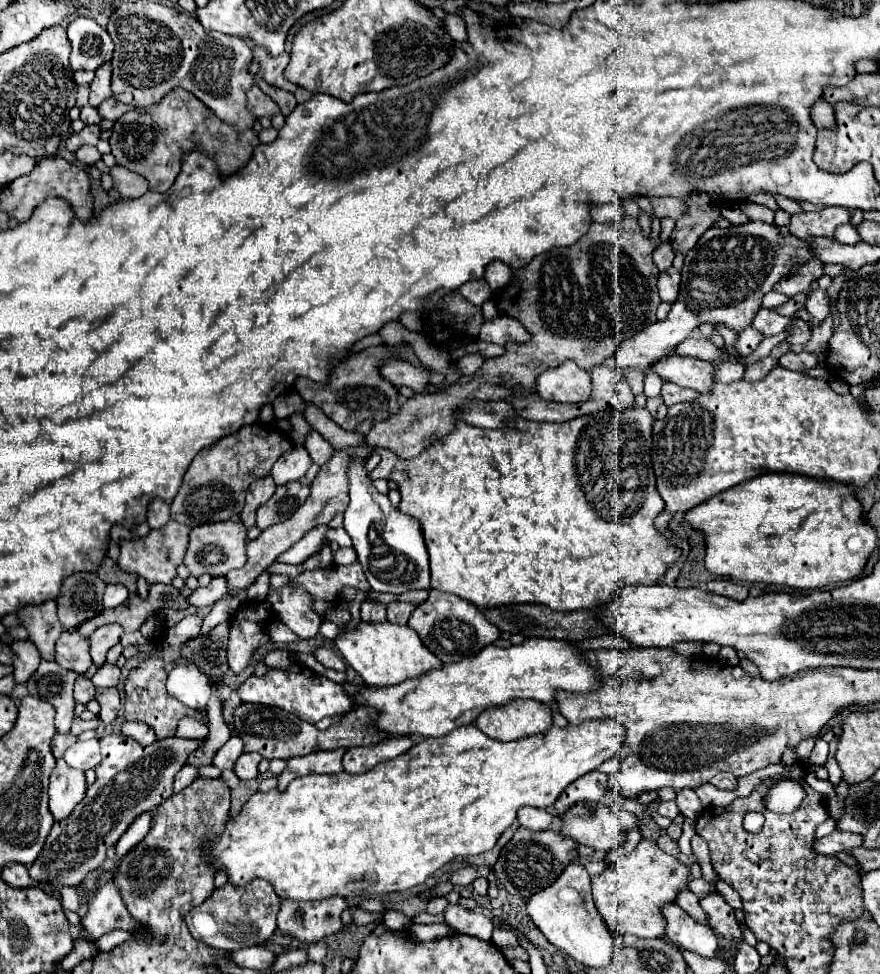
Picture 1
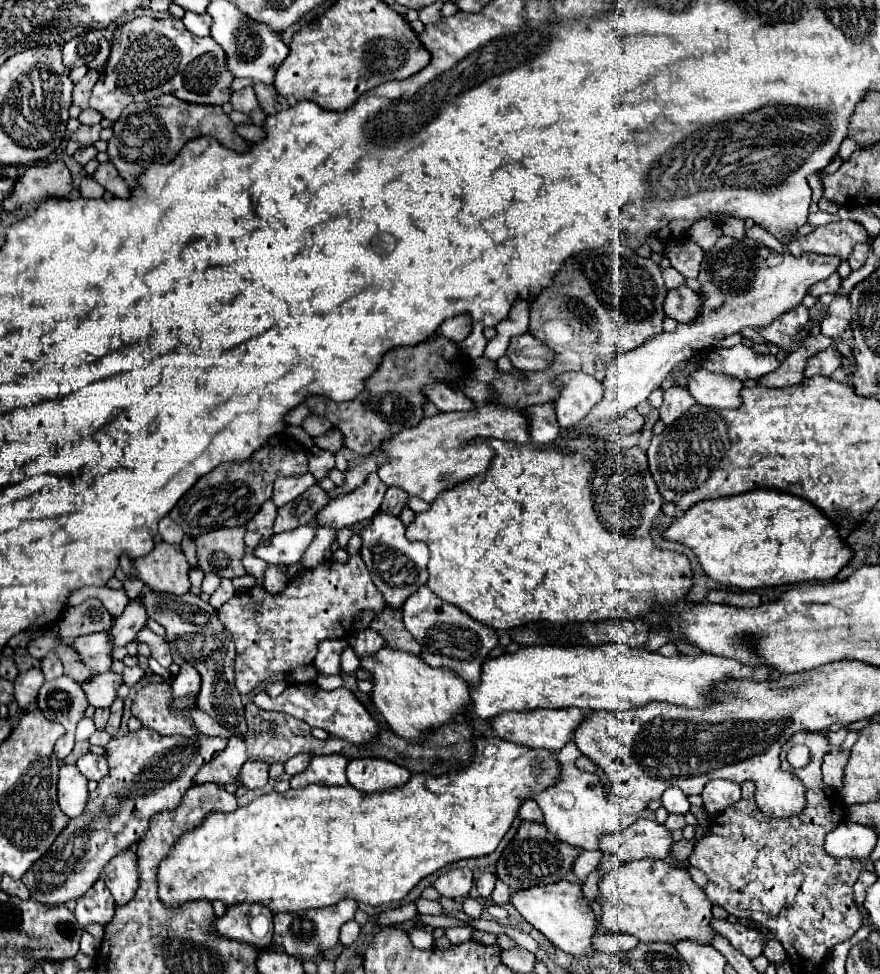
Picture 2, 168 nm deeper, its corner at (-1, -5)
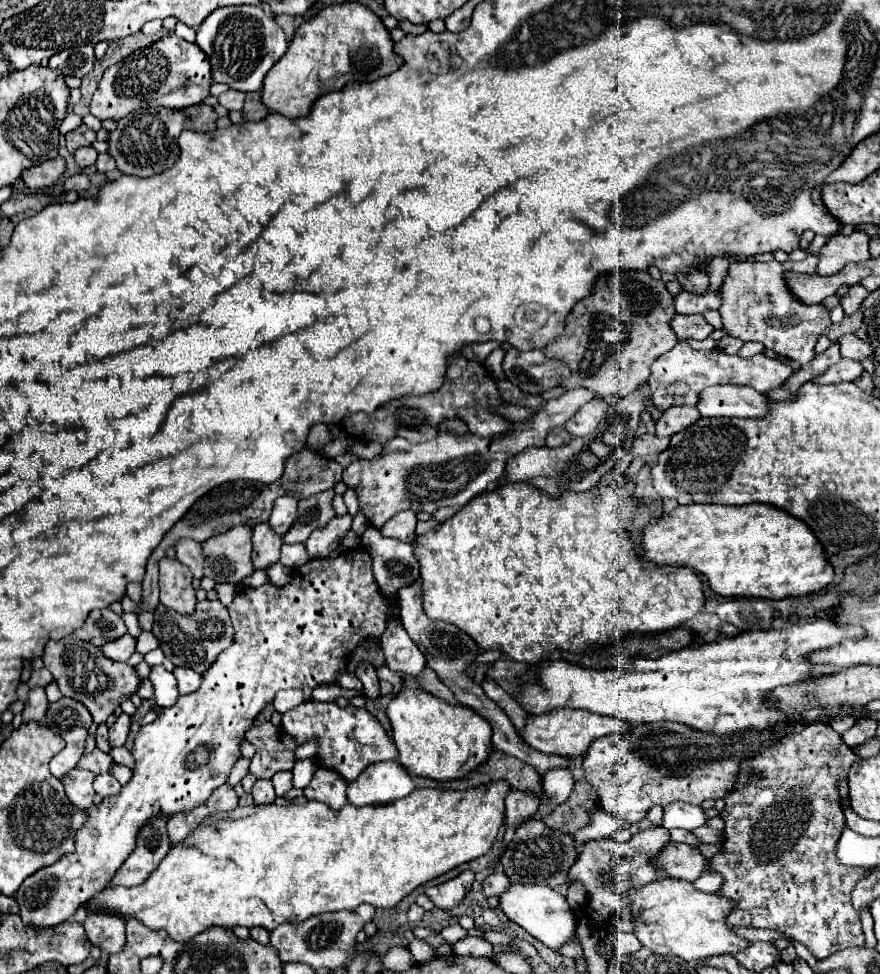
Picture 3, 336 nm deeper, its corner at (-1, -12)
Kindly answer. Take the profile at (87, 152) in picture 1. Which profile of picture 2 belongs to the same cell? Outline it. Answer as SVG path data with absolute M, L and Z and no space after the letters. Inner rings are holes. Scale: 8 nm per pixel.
M89 145L89 147L81 147L81 149L77 149L75 155L73 155L73 159L75 159L79 165L85 165L87 161L95 159L95 155L97 155L97 149L95 149L93 145Z

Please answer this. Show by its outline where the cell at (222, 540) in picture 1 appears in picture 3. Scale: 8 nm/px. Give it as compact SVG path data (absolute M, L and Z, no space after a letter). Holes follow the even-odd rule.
M235 526L225 534L209 538L203 546L205 576L215 582L239 584L253 574L251 528Z

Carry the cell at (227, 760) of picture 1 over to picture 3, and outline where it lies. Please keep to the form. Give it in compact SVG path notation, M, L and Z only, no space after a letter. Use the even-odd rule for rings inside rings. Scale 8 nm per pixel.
M203 600L197 602L197 608L193 614L183 616L175 610L169 610L167 606L155 608L155 622L153 622L153 634L161 644L161 650L175 666L187 666L199 674L207 672L209 666L215 662L215 658L231 646L233 642L233 626L229 620L227 608L219 600Z

